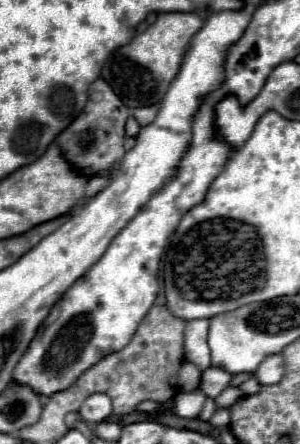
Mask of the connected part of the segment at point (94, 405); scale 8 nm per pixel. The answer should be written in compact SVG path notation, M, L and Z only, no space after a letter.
M95 393L95 395L91 395L83 401L83 405L79 409L79 415L87 423L99 423L99 421L105 421L111 415L111 411L113 411L111 399L103 393Z

